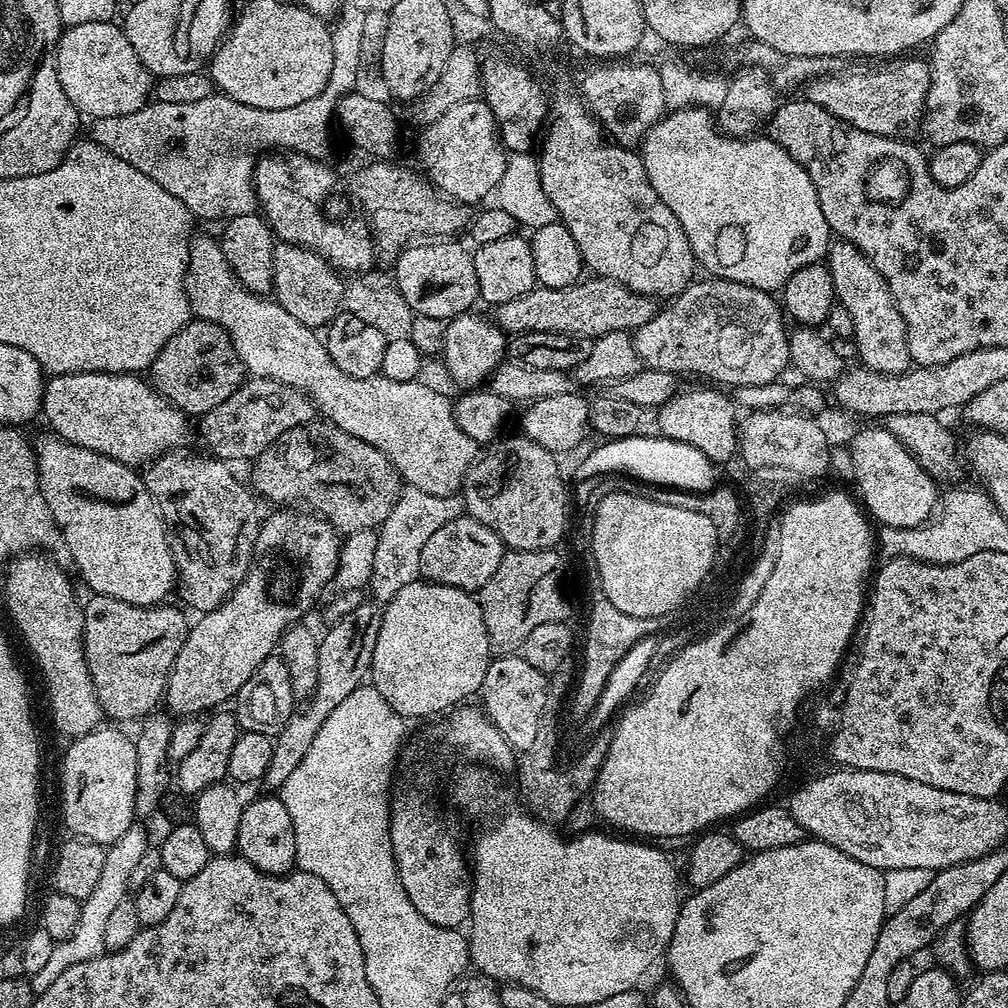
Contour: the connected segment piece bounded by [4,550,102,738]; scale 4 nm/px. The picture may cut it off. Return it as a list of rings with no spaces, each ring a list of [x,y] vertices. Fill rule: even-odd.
[[[36,550],[15,557],[6,569],[8,577],[4,580],[4,596],[8,599],[8,612],[12,615],[17,630],[24,635],[24,640],[28,643],[29,650],[36,655],[36,664],[44,675],[52,720],[62,735],[75,738],[101,727],[102,713],[84,657],[84,610],[81,601],[76,601],[76,592],[72,589],[67,574],[52,560],[55,559],[51,555],[41,554]]]

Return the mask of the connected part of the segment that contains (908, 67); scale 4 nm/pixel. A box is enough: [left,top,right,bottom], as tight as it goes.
[803,59,932,141]

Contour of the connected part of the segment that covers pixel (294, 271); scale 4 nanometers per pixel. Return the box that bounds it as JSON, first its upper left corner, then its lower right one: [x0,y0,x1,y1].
[272,243,346,330]

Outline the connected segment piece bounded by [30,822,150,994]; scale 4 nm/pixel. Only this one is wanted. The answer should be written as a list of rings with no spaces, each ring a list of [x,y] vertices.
[[[136,822],[128,827],[126,834],[122,834],[122,838],[107,845],[106,862],[102,862],[102,878],[98,878],[98,886],[94,886],[94,891],[82,901],[78,914],[78,926],[74,926],[74,934],[70,934],[68,940],[59,941],[54,954],[50,954],[46,966],[42,966],[42,970],[38,970],[38,974],[30,977],[32,988],[36,994],[44,992],[46,986],[52,985],[65,970],[70,970],[70,966],[78,966],[78,962],[86,962],[93,960],[95,956],[104,955],[106,951],[104,931],[108,925],[110,914],[117,908],[118,902],[122,902],[129,895],[130,874],[133,873],[134,866],[141,861],[142,854],[149,847],[150,841],[148,841],[147,834],[139,828],[139,823]]]

